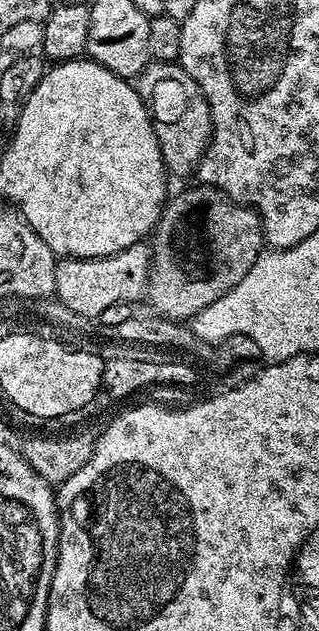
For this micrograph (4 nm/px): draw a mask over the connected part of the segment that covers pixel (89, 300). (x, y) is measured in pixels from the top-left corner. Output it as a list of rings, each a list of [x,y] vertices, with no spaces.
[[[145,241],[137,242],[127,250],[112,254],[108,258],[59,257],[56,261],[56,284],[54,285],[56,298],[70,308],[72,312],[79,313],[80,316],[91,320],[97,319],[104,308],[111,307],[117,302],[137,303],[137,298],[141,299],[145,295],[146,284],[150,281],[152,257],[150,258],[150,250],[146,245]]]

